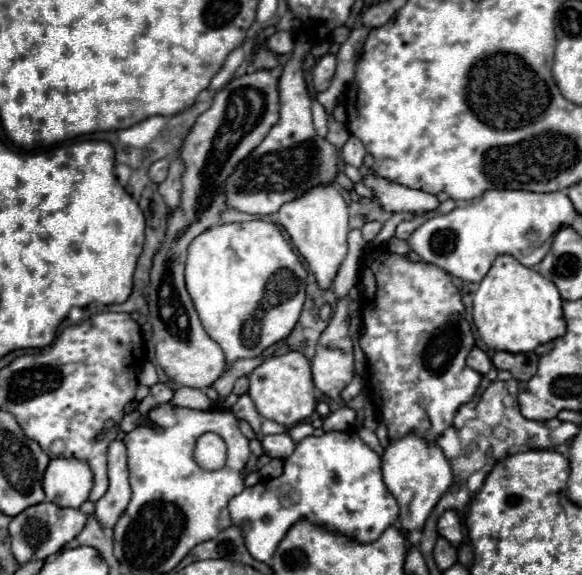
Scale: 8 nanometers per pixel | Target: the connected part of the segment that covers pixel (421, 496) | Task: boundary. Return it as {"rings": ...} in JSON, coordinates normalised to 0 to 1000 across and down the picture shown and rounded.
{"rings":[[[703,751],[692,762],[668,769],[655,797],[655,824],[658,824],[662,845],[679,863],[689,883],[682,911],[696,925],[727,918],[744,880],[778,838],[778,821],[775,821],[771,800],[765,797],[761,783],[751,776],[747,765],[734,765],[720,758],[716,751]]]}

